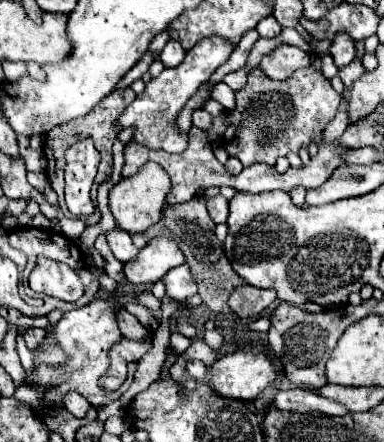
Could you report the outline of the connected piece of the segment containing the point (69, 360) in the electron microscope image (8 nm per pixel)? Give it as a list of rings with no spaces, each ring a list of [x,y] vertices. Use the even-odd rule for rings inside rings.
[[[92,300],[90,304],[86,304],[84,308],[78,308],[78,310],[72,310],[72,312],[66,312],[62,316],[62,320],[52,326],[40,348],[34,350],[34,356],[42,356],[52,344],[54,346],[60,346],[66,354],[66,362],[62,366],[48,366],[48,364],[36,364],[34,372],[26,374],[26,386],[46,386],[44,390],[44,406],[48,408],[54,408],[54,410],[60,410],[64,408],[64,396],[68,392],[78,392],[82,394],[84,398],[88,398],[88,402],[92,406],[106,406],[114,400],[118,400],[132,384],[132,378],[134,378],[134,370],[136,370],[136,364],[130,368],[128,366],[128,378],[126,382],[116,390],[116,392],[110,392],[110,390],[102,390],[98,388],[96,380],[98,376],[102,376],[106,370],[108,370],[108,350],[112,348],[112,344],[116,344],[120,340],[120,330],[118,330],[118,324],[116,324],[116,318],[114,318],[114,310],[120,308],[122,304],[120,302],[108,302],[108,300]],[[58,378],[64,378],[62,384],[54,386],[58,382]],[[48,384],[52,384],[52,388],[48,388]]]

